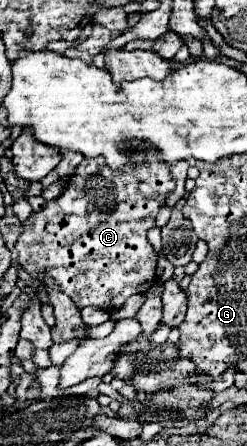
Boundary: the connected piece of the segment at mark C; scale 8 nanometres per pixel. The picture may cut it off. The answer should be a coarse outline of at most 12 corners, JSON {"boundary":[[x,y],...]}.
{"boundary":[[83,159],[23,223],[19,265],[77,309],[155,285],[175,181]]}

